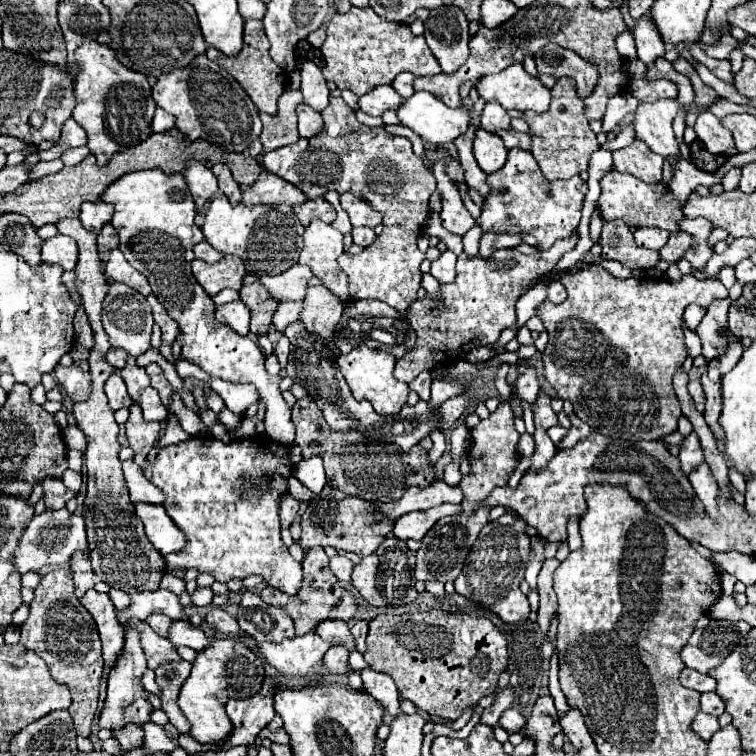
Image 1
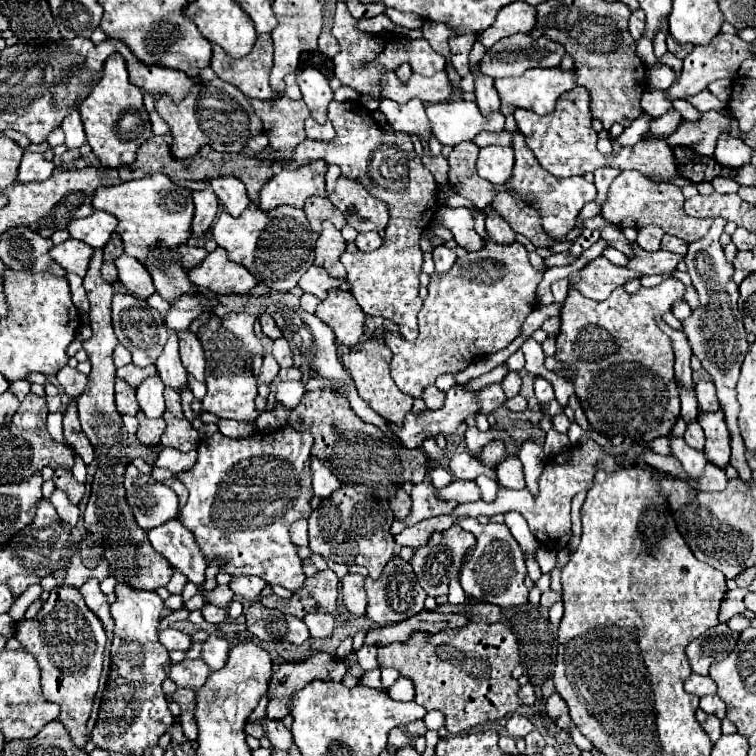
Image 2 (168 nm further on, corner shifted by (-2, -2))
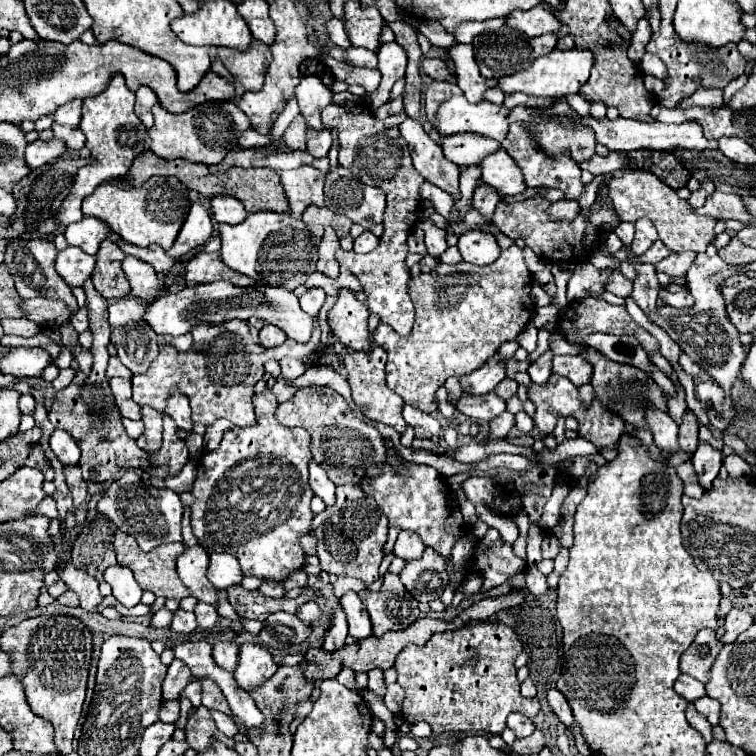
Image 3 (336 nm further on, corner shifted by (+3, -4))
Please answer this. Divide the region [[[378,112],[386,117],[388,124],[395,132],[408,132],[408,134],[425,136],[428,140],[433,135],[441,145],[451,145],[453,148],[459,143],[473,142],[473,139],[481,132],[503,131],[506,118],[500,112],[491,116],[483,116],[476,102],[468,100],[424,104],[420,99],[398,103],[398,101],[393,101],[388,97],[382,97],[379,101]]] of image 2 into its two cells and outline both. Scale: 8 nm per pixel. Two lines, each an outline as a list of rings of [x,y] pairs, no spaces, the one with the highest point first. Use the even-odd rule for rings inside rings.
[[[388,97],[379,101],[378,112],[386,117],[388,124],[395,132],[408,132],[417,136],[431,136],[429,119],[425,112],[425,104],[420,99],[398,103]]]
[[[468,100],[427,103],[425,112],[431,136],[441,145],[453,148],[459,143],[473,142],[481,132],[503,131],[506,118],[500,112],[483,116],[476,102]]]

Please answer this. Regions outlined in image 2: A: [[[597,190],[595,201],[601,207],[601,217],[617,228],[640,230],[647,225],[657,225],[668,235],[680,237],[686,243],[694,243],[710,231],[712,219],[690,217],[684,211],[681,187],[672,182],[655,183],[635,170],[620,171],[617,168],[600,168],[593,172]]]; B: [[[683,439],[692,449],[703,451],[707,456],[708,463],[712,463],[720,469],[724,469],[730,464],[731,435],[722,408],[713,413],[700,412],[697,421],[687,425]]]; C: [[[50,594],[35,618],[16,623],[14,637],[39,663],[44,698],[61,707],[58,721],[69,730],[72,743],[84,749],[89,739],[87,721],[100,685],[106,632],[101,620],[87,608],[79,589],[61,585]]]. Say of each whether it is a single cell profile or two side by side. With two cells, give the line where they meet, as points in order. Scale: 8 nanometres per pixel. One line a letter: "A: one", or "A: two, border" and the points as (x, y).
A: two, border (620, 171), (610, 182), (606, 197), (601, 206)
B: two, border (697, 421), (702, 428), (705, 438), (703, 450)
C: one

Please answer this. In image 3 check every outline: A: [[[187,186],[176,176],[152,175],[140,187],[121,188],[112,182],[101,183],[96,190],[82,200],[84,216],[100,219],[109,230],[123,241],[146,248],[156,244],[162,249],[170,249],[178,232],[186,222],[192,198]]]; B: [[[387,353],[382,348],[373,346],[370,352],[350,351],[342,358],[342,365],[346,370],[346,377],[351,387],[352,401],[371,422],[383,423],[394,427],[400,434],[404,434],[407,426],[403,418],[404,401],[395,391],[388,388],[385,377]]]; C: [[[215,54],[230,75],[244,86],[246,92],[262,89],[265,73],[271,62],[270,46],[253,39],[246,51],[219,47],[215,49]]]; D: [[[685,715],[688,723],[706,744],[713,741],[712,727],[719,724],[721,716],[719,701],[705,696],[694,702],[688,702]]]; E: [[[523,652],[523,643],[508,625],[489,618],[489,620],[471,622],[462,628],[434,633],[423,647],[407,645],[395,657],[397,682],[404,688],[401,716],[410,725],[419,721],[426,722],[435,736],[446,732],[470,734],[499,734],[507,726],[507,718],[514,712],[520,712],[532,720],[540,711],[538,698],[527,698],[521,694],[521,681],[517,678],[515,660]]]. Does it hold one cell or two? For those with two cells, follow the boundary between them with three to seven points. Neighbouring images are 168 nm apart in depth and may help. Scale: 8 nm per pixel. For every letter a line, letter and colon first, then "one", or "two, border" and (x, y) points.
A: one
B: one
C: one
D: two, border (693, 702), (694, 708), (712, 726)
E: one

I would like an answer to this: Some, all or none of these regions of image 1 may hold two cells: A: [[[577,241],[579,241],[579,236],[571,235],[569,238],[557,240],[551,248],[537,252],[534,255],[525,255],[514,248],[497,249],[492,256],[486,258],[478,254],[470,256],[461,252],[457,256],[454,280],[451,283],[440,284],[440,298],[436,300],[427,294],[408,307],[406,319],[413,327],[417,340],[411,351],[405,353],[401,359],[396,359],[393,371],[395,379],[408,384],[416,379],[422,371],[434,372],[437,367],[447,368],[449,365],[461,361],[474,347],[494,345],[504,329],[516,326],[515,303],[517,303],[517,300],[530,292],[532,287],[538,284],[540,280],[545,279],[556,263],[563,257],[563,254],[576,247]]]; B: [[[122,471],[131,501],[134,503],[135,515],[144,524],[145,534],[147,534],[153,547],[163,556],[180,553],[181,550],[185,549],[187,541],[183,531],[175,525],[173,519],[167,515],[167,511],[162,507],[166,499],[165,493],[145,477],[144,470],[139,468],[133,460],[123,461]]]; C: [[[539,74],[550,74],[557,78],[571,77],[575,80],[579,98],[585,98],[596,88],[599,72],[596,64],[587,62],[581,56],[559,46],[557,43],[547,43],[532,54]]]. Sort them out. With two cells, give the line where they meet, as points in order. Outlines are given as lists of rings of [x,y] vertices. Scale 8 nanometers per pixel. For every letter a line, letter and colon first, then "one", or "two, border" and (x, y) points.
A: one
B: two, border (134, 504), (148, 503), (161, 506)
C: one

